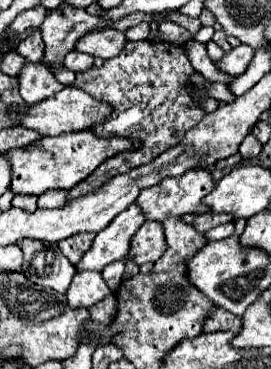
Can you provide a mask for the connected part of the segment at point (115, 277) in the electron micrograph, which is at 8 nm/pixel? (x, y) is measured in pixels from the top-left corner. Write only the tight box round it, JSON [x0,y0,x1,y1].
[101,261,125,293]

